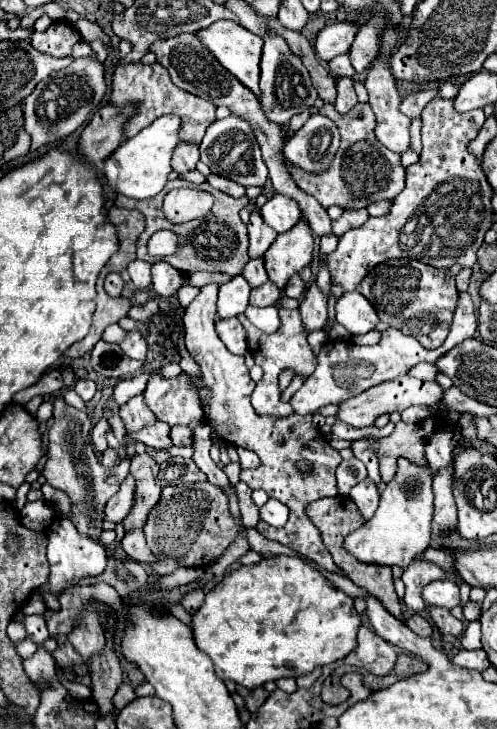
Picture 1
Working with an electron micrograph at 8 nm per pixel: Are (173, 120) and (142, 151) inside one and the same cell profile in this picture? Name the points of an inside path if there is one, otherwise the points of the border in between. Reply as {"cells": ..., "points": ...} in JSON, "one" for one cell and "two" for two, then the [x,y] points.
{"cells":"one","points":[[158,138]]}

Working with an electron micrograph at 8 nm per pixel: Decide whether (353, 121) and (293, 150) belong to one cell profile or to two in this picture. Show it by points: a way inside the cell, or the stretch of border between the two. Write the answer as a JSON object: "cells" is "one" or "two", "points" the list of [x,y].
{"cells":"two","points":[[292,166],[312,174],[321,174],[330,168],[340,147],[340,131],[332,119],[320,114],[320,112]]}

